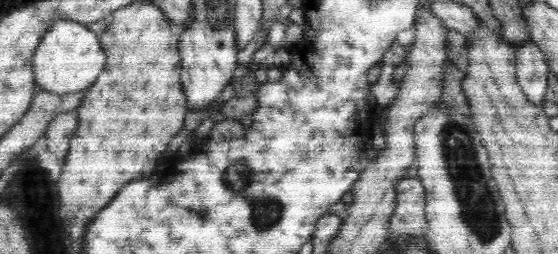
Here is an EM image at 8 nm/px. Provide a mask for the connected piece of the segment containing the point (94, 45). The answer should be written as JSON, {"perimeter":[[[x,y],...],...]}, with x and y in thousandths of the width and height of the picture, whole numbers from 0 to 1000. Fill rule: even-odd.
{"perimeter":[[[108,71],[79,126],[72,181],[61,213],[61,315],[75,358],[120,378],[165,339],[190,260],[190,213],[179,181],[177,142],[143,87]]]}

